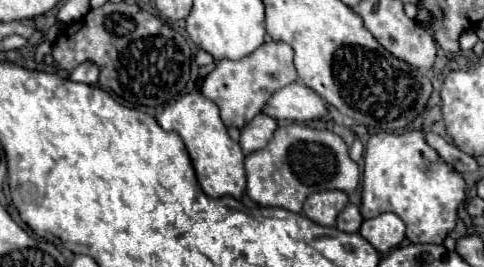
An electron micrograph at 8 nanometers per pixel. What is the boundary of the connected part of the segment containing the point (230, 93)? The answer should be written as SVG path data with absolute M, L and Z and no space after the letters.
M269 40L259 46L251 56L245 56L241 60L219 60L217 68L203 80L201 94L219 106L225 126L241 128L251 118L261 114L263 104L273 92L287 84L293 84L295 80L297 70L293 66L293 48L285 42Z

